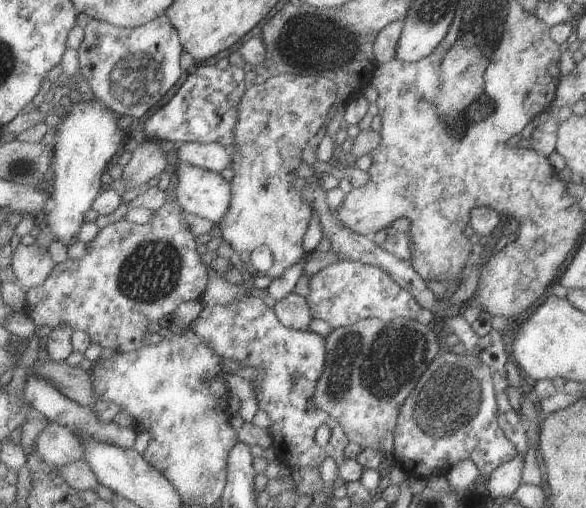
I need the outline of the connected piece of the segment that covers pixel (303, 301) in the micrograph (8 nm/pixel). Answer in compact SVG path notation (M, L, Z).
M290 293L277 301L274 310L280 322L288 328L304 331L308 330L312 322L313 314L308 299L295 293Z

